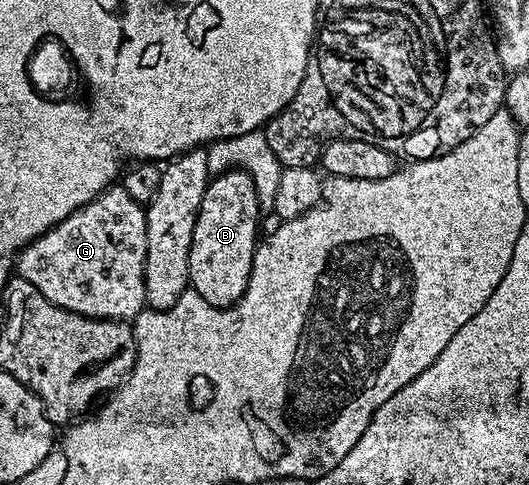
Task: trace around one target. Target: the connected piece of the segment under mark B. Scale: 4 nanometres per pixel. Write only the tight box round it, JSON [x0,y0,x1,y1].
[189,169,260,307]

